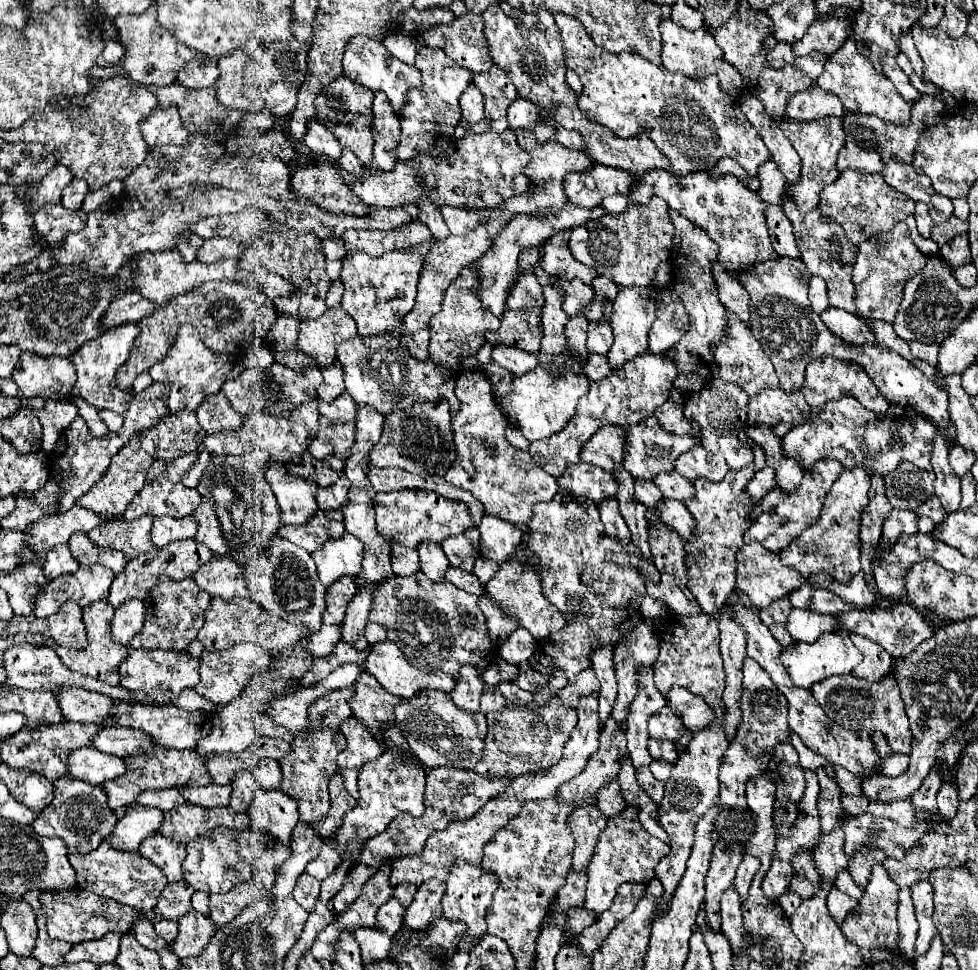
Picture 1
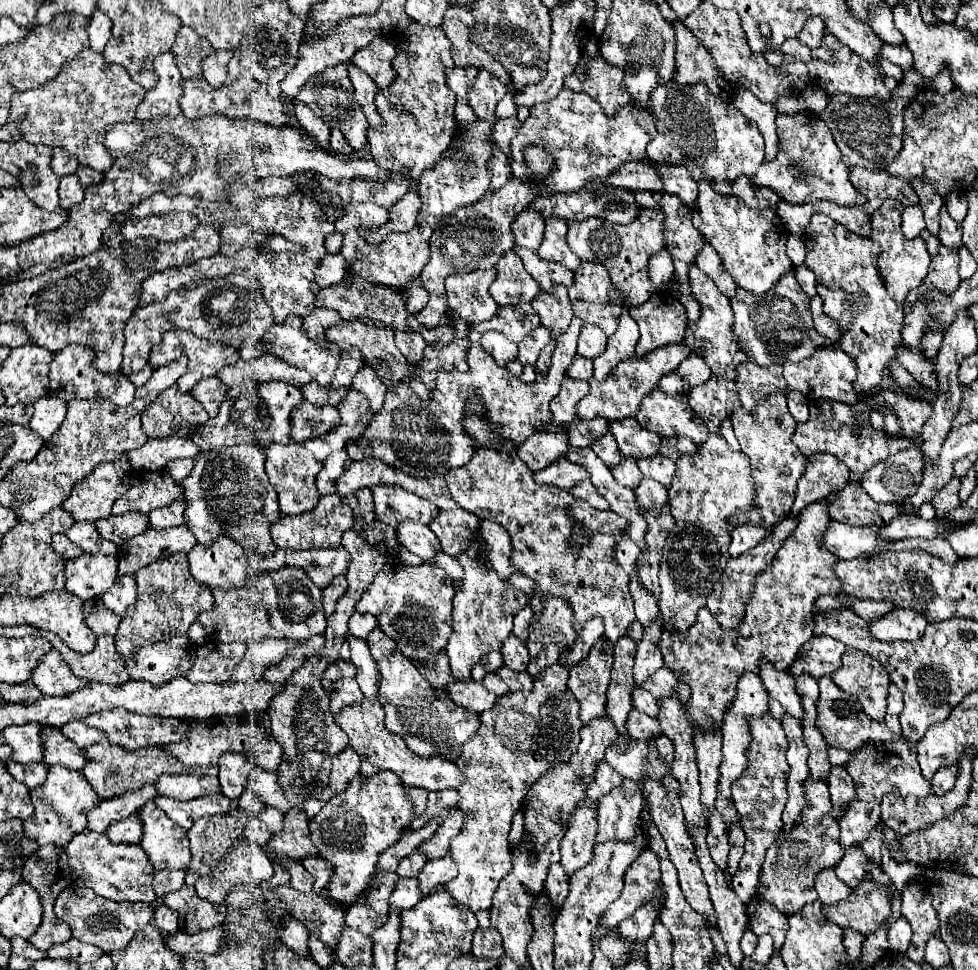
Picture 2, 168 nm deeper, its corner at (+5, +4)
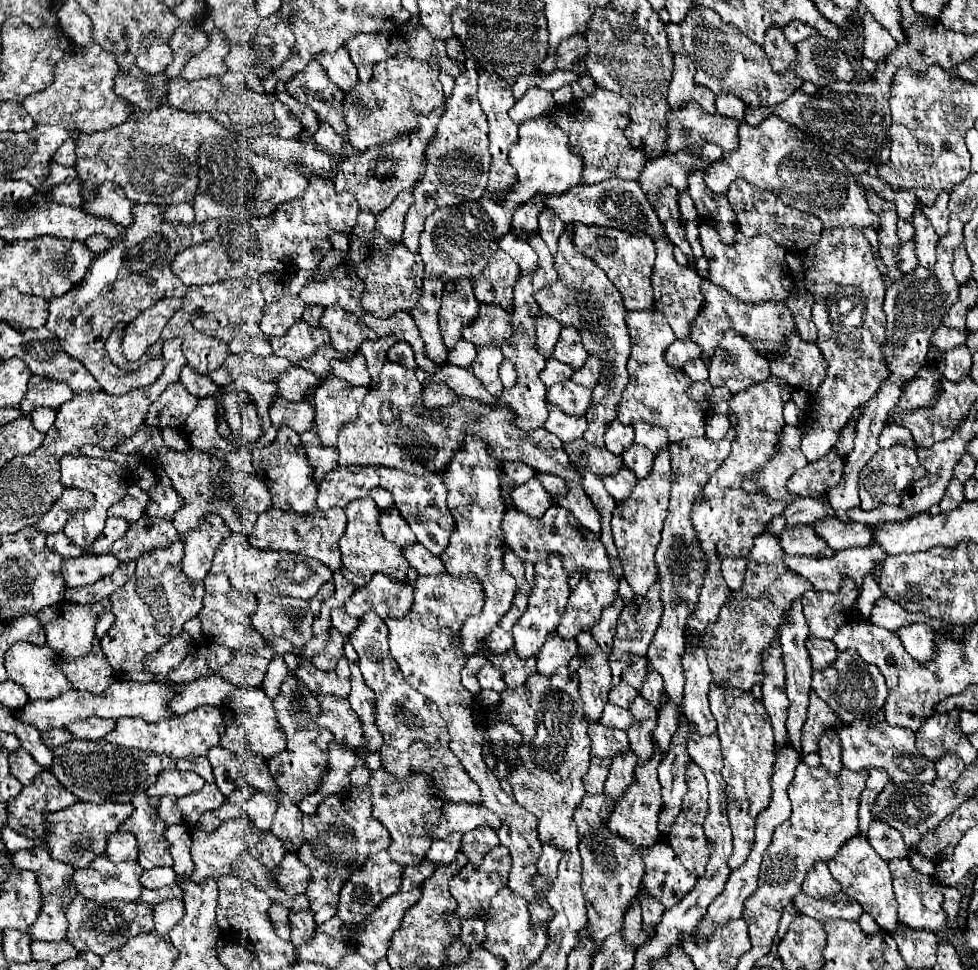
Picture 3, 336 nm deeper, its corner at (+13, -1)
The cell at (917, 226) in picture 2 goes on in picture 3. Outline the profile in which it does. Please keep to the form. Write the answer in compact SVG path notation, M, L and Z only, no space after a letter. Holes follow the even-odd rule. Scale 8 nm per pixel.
M899 220L899 224L897 224L897 234L899 234L901 242L907 242L907 240L913 240L915 228L913 228L913 224L911 224L909 220Z

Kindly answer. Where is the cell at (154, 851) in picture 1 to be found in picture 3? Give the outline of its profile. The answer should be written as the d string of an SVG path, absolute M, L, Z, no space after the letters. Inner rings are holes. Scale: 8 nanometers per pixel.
M145 792L135 794L131 804L135 806L133 814L121 824L121 830L135 834L139 846L139 864L143 868L157 866L173 866L173 858L169 852L169 842L165 838L167 824L157 816L159 798L151 798Z

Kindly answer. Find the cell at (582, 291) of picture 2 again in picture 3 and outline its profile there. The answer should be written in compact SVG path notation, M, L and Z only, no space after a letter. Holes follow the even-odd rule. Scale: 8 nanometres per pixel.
M571 224L565 228L565 236L561 236L559 250L553 258L559 280L555 282L555 286L549 286L549 288L537 292L535 298L541 306L541 310L545 314L553 316L561 326L577 328L583 336L583 344L587 348L587 352L593 356L599 356L601 362L605 364L605 372L601 374L599 384L593 390L593 402L591 402L593 406L589 406L589 410L585 414L589 428L583 434L583 440L587 444L605 448L603 434L605 434L607 426L617 418L617 404L621 402L621 394L629 380L625 364L627 364L627 358L631 352L631 340L629 340L627 324L623 320L625 308L623 308L619 290L613 286L613 282L609 282L605 272L595 262L585 258L581 252L573 250L573 244L569 242L571 228L573 228Z

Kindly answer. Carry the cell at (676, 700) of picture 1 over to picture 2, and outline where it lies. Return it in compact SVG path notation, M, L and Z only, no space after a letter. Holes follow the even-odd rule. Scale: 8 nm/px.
M661 667L661 669L657 669L657 673L653 673L653 677L649 677L649 681L645 681L643 687L655 699L663 699L667 695L677 695L675 693L675 683L677 683L677 679L673 677L673 673L669 673L669 669Z

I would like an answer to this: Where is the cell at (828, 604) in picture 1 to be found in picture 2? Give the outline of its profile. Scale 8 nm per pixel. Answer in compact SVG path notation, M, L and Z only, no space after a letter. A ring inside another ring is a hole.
M849 597L849 601L851 601L851 609L867 623L881 619L885 613L889 613L895 607L895 605L889 605L889 601L861 601L855 597Z

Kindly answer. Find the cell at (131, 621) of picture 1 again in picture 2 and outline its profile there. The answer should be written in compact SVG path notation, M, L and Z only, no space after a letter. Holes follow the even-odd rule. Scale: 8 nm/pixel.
M119 575L115 585L101 595L101 601L105 603L105 607L115 611L121 617L125 615L125 609L131 603L135 603L135 599L137 599L137 593L135 593L135 577L133 575L125 575L125 577Z

